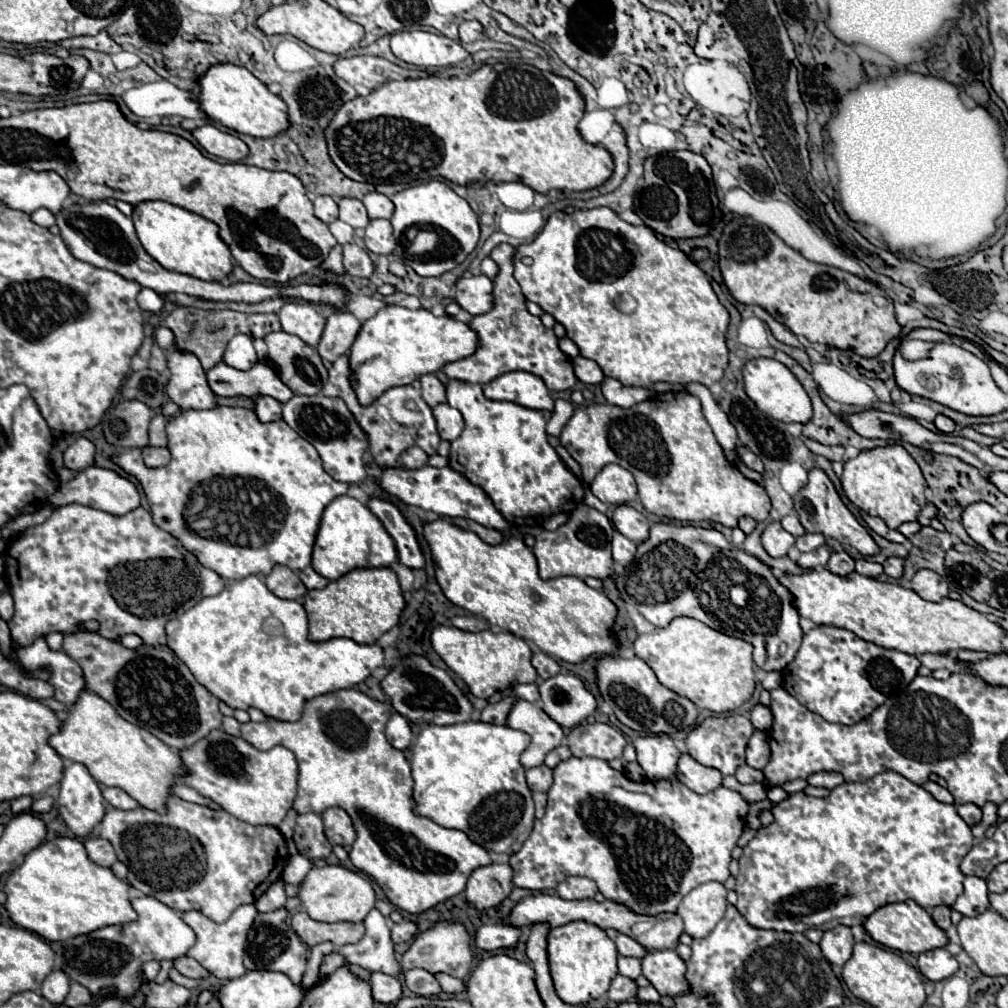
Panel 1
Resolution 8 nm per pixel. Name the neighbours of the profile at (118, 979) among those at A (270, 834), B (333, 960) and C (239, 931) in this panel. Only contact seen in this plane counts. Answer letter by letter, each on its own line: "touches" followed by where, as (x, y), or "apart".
A: touches (161, 902)
B: apart
C: touches (192, 929)

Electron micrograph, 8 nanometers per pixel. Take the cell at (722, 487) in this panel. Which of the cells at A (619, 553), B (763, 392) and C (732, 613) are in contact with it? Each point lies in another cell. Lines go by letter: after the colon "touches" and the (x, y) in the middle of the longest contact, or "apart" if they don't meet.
A: apart
B: apart
C: touches (680, 522)

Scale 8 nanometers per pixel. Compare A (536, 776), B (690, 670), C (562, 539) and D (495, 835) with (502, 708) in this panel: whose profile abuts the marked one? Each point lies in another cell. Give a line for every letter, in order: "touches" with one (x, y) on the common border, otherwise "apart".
A: apart
B: apart
C: apart
D: touches (491, 722)

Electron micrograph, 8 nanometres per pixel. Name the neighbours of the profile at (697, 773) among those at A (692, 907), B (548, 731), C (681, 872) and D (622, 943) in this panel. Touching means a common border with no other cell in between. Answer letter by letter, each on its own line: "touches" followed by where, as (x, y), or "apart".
A: apart
B: apart
C: touches (693, 790)
D: apart

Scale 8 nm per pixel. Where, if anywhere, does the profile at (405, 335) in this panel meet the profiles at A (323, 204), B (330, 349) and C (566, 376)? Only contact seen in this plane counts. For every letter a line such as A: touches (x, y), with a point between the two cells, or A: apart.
A: apart
B: touches (356, 336)
C: touches (471, 353)

